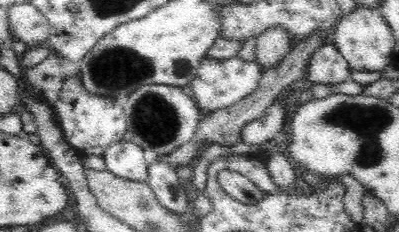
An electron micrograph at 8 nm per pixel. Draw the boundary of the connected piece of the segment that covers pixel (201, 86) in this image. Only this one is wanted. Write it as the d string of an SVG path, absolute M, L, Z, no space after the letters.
M239 57L228 60L203 60L198 68L198 74L190 82L190 90L194 100L202 111L217 111L218 109L233 105L242 100L246 95L253 93L261 82L264 68L256 62L245 62Z

